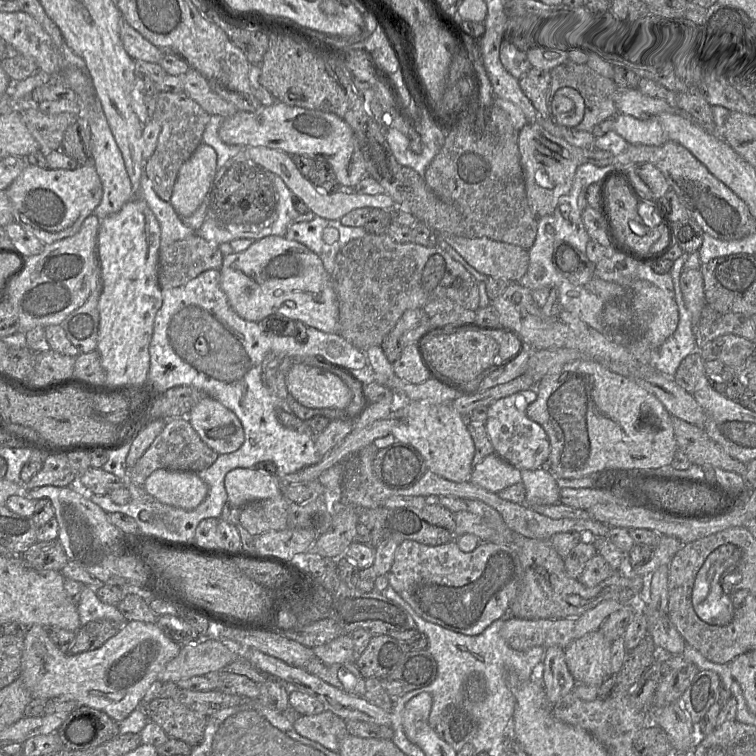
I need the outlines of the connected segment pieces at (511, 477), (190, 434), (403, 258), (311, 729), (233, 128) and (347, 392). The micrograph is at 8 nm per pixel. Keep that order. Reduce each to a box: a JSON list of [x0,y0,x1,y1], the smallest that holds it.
[[470,452,521,493],[128,417,218,486],[331,234,479,351],[293,711,348,753],[218,101,367,187],[285,362,353,409]]

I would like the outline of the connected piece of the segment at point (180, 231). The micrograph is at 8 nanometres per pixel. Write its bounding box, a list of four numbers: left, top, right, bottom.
[138,173,196,249]

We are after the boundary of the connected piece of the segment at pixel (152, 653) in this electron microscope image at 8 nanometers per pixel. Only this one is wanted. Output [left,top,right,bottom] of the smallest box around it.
[20,621,181,723]

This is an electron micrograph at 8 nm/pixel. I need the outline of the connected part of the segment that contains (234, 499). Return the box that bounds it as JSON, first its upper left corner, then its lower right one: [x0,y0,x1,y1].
[224,468,282,508]

